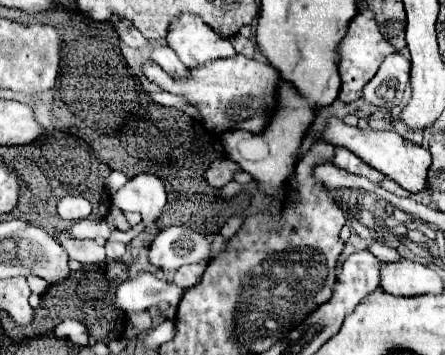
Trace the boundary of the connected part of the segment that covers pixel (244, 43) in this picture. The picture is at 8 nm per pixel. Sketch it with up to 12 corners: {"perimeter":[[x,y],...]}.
{"perimeter":[[239,34],[231,36],[233,48],[239,54],[253,58],[255,42]]}

